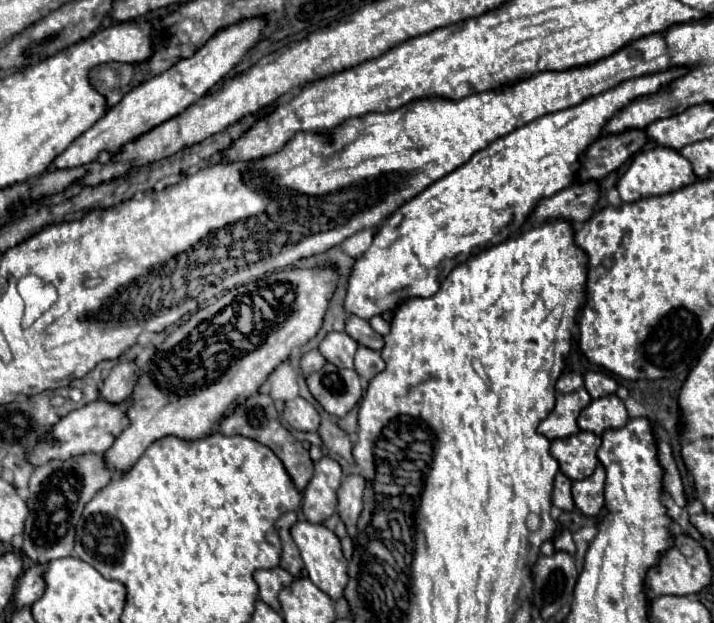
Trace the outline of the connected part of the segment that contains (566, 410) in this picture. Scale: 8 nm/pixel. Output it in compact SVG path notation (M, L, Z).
M563 374L555 386L555 408L541 420L539 432L549 440L567 438L579 432L577 416L591 402L591 396L579 374Z

